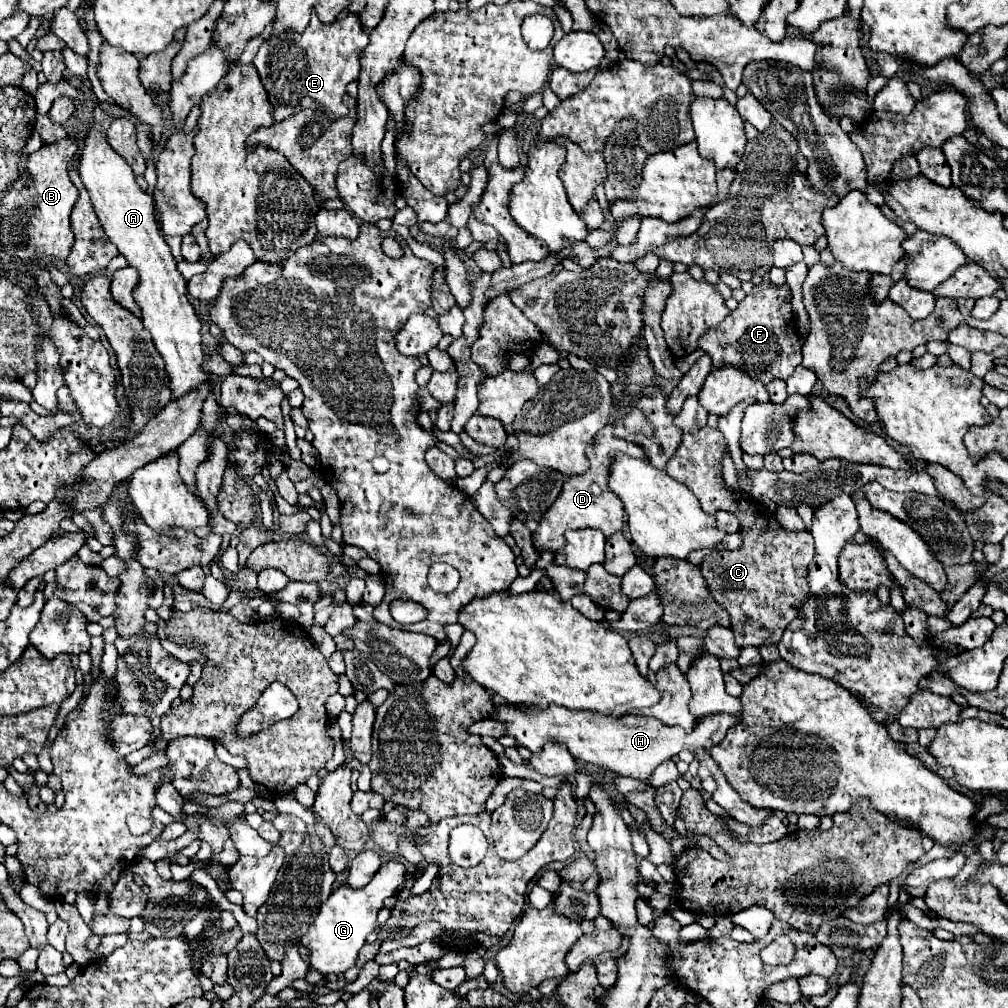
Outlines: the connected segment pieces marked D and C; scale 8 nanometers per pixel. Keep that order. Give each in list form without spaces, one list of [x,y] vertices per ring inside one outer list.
[[[606,425],[600,433],[594,437],[594,445],[586,449],[590,469],[580,477],[570,477],[562,485],[560,497],[554,501],[554,505],[542,515],[538,521],[538,529],[532,533],[532,543],[536,551],[558,551],[564,547],[564,533],[566,529],[600,529],[604,537],[614,535],[622,529],[624,523],[624,505],[620,505],[620,499],[614,493],[608,493],[606,489],[606,477],[608,477],[608,465],[612,463],[612,457],[616,451],[624,451],[632,457],[644,457],[644,449],[640,445],[634,445],[630,441],[616,439],[612,435],[612,425]]]
[[[698,429],[696,433],[688,433],[682,437],[680,447],[676,449],[676,453],[672,455],[672,459],[668,459],[666,463],[666,473],[670,477],[674,477],[680,483],[686,483],[686,487],[698,497],[704,513],[714,515],[716,511],[728,511],[734,513],[736,519],[740,521],[740,535],[742,535],[742,545],[734,551],[716,551],[708,557],[704,557],[704,561],[700,563],[700,573],[706,579],[708,591],[714,597],[714,601],[728,611],[730,615],[730,629],[734,631],[734,639],[738,647],[760,647],[760,645],[768,645],[768,643],[778,643],[786,625],[796,619],[800,605],[804,603],[804,597],[808,597],[808,581],[806,581],[806,573],[808,573],[808,565],[812,563],[816,549],[814,549],[814,539],[810,535],[810,531],[788,531],[784,529],[774,513],[762,505],[758,499],[752,499],[750,495],[734,495],[726,485],[724,485],[724,477],[722,477],[722,457],[724,453],[728,453],[728,443],[724,439],[724,435],[718,429]]]

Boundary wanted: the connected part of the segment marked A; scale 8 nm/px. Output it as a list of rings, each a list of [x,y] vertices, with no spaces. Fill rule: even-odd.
[[[90,123],[86,131],[86,139],[80,147],[78,157],[78,173],[90,193],[96,217],[100,219],[104,233],[112,243],[116,243],[120,255],[126,257],[128,265],[136,268],[139,273],[140,281],[134,287],[132,297],[142,311],[144,329],[150,331],[152,341],[164,359],[172,399],[180,399],[188,391],[198,389],[198,385],[212,385],[210,375],[202,371],[202,363],[206,359],[200,337],[202,325],[188,301],[187,281],[177,269],[170,247],[156,225],[154,199],[138,187],[132,169],[118,153],[112,151],[100,123]]]

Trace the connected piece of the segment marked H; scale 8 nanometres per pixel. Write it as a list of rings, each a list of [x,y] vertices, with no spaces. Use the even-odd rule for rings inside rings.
[[[498,705],[494,707],[494,711],[488,715],[490,719],[496,719],[496,721],[502,721],[506,725],[506,731],[504,735],[510,735],[516,739],[518,747],[526,747],[530,749],[532,753],[538,753],[544,743],[552,741],[552,743],[562,743],[566,745],[566,749],[570,751],[570,755],[574,759],[580,759],[580,761],[586,761],[586,763],[594,763],[594,765],[600,765],[608,771],[614,771],[622,777],[634,777],[634,779],[640,779],[640,781],[648,781],[650,773],[664,761],[668,761],[670,757],[678,755],[682,749],[700,749],[704,747],[706,751],[712,747],[712,745],[718,745],[726,731],[736,723],[736,717],[730,717],[726,713],[720,713],[720,715],[708,715],[704,719],[700,719],[700,723],[694,727],[692,733],[686,733],[684,729],[680,727],[668,727],[664,725],[662,721],[656,721],[654,717],[644,717],[644,715],[624,715],[624,717],[608,717],[608,715],[602,715],[602,713],[596,713],[596,711],[572,711],[572,709],[564,709],[562,705],[548,705],[544,709],[532,705],[532,707],[524,707],[524,705]]]

